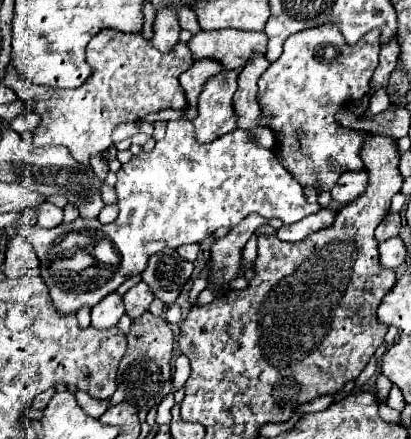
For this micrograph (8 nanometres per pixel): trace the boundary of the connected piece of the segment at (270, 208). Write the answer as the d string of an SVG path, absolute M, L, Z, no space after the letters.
M170 120L168 130L164 140L156 142L152 152L140 152L134 156L130 162L122 164L118 170L118 182L116 182L116 192L118 192L118 208L120 214L112 224L100 224L96 218L78 218L74 224L70 224L70 230L78 232L90 232L90 234L100 234L98 238L110 238L114 244L116 252L120 254L120 264L112 272L98 272L94 276L88 274L76 274L76 272L60 272L58 274L58 262L46 260L46 230L44 228L26 228L22 234L30 240L34 252L40 258L40 268L42 268L42 280L46 282L50 296L54 300L54 306L62 314L74 314L80 306L88 304L94 306L105 296L112 294L126 278L132 274L140 274L146 268L148 258L162 248L178 248L182 244L190 242L202 242L206 236L214 234L222 226L236 226L242 218L250 214L260 214L264 218L280 218L284 224L294 224L316 210L320 210L318 203L310 204L304 198L302 186L286 172L286 168L278 162L272 150L258 146L254 138L246 134L246 130L234 130L230 134L224 134L216 138L214 142L202 144L196 140L194 134L194 124L186 120Z

